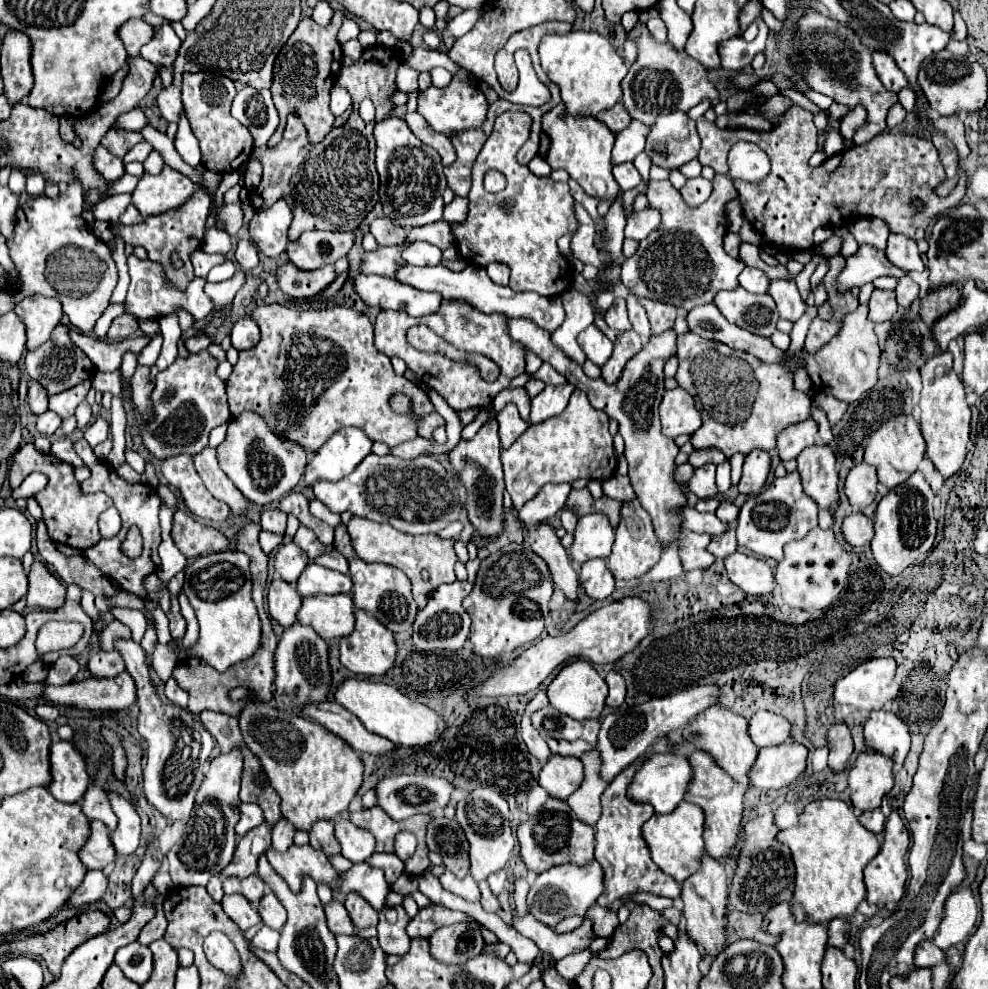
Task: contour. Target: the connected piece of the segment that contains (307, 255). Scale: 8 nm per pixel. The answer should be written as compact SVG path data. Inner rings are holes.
M304 232L286 248L288 260L300 270L316 270L346 256L354 244L352 232Z

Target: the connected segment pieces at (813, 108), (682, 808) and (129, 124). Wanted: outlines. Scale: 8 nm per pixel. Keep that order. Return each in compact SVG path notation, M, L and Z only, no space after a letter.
M790 89L780 90L779 92L788 97L794 104L803 107L804 109L810 111L812 114L819 114L822 112L818 106L808 100L801 92Z
M680 802L670 814L662 814L662 816L654 814L642 826L642 836L650 850L652 862L662 872L672 876L676 882L684 882L684 878L688 878L688 874L692 874L692 870L700 866L700 858L704 854L702 830L704 830L704 812L696 804Z
M134 108L134 110L130 110L130 112L126 112L126 114L120 114L118 118L116 118L116 122L112 124L112 128L116 126L116 128L122 128L122 130L140 130L142 126L146 126L148 124L148 120L146 120L146 116L142 114L142 110L140 108Z

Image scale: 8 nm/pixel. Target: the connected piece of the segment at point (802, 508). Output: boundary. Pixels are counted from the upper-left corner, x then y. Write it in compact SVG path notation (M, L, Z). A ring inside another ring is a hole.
M788 472L782 478L774 478L764 492L744 502L738 514L736 534L738 534L738 544L750 548L754 554L762 558L780 560L786 542L804 538L804 534L808 534L816 526L818 526L816 502L804 494L798 472Z

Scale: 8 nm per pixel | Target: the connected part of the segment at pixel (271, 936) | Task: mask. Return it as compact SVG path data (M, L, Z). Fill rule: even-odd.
M262 926L260 932L252 938L252 946L262 948L266 952L276 952L278 940L280 940L280 932L276 932L276 930L268 928L268 926Z

